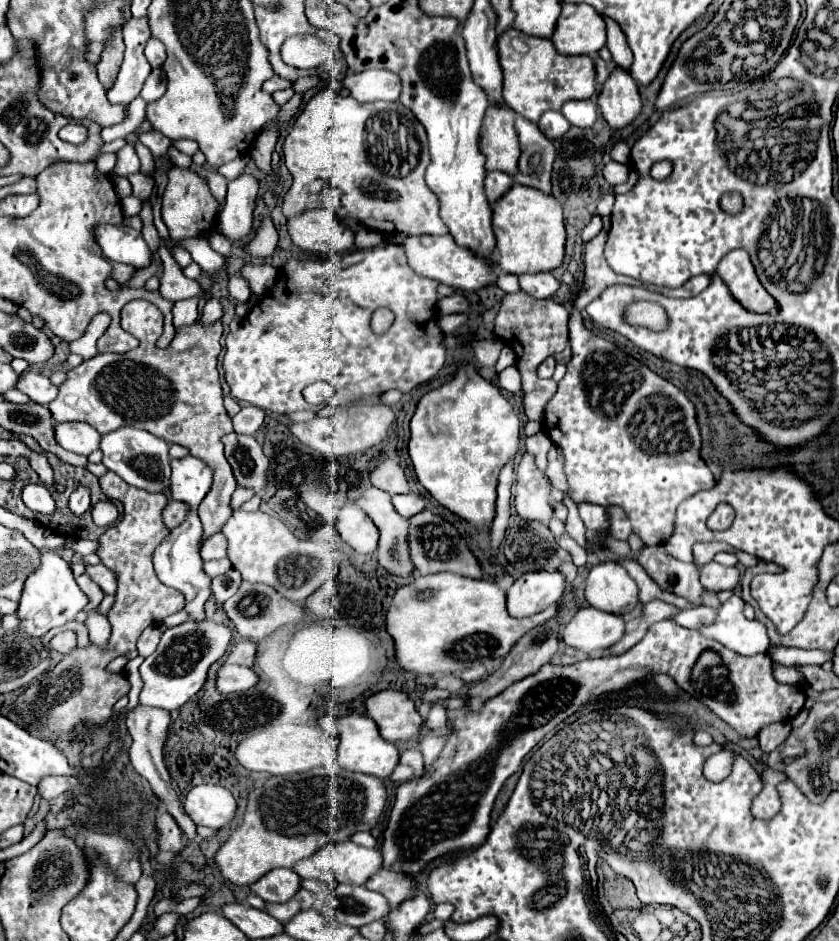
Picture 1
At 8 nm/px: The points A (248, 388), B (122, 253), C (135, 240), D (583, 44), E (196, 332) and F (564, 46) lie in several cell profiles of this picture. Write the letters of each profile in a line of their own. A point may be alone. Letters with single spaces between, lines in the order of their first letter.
A
B C
D F
E

